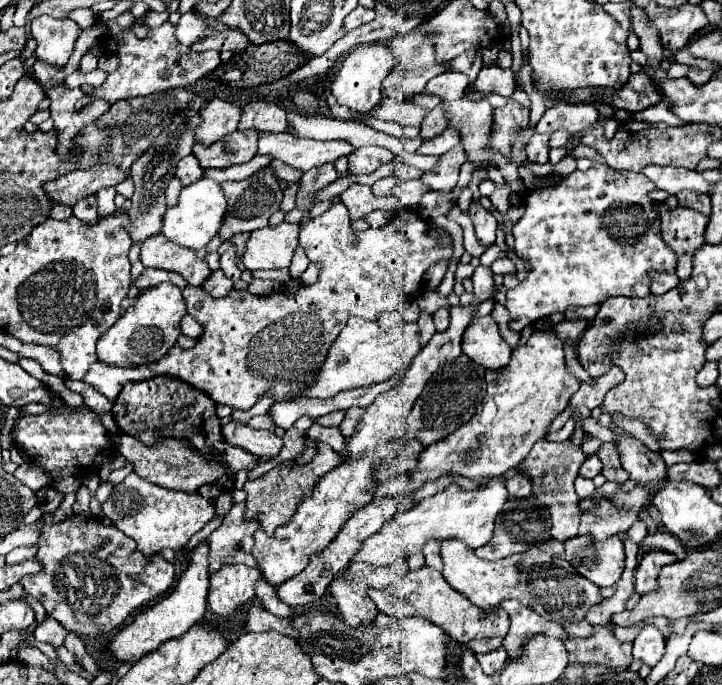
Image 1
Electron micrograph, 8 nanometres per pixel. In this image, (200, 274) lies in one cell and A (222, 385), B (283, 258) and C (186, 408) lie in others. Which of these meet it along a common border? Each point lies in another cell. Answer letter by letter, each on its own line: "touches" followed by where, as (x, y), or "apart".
A: touches (176, 272)
B: apart
C: apart

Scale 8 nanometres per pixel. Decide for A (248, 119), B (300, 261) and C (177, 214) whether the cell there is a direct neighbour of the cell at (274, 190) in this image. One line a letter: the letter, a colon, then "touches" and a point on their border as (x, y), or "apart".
A: apart
B: apart
C: touches (225, 206)

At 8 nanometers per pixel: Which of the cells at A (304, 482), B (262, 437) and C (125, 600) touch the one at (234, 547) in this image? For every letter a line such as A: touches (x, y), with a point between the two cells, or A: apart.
A: touches (250, 518)
B: apart
C: apart

